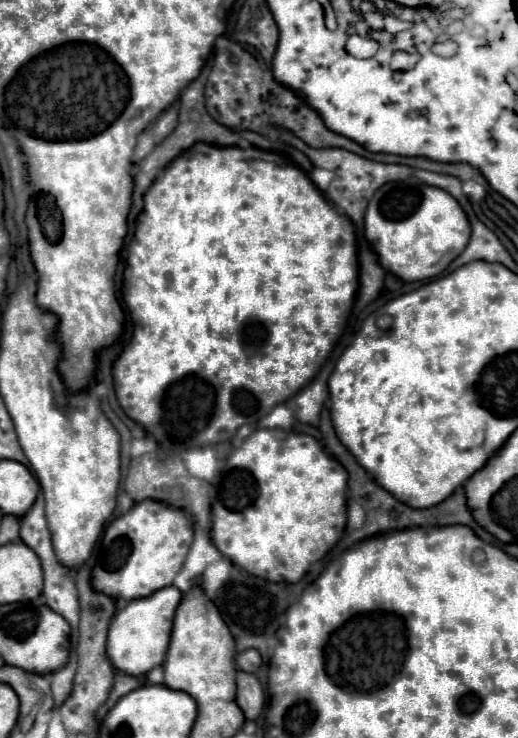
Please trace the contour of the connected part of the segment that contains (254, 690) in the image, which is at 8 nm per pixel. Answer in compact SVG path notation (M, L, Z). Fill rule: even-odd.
M237 671L237 705L243 709L247 719L257 719L263 711L265 691L255 675Z

